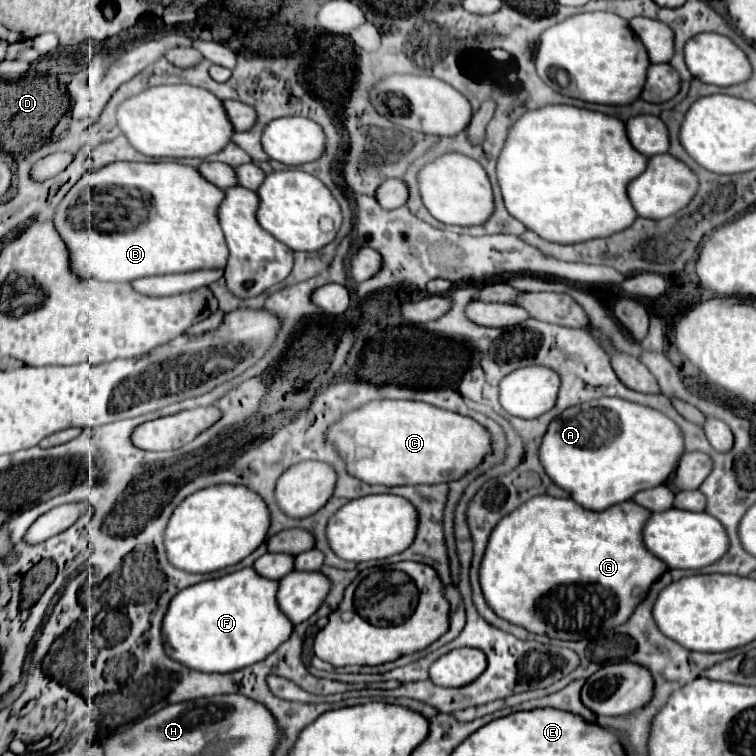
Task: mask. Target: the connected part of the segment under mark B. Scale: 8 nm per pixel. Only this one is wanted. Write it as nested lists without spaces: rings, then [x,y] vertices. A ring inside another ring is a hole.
[[[114,162],[96,172],[84,174],[66,198],[60,202],[54,224],[64,242],[70,244],[70,260],[76,274],[82,278],[98,278],[104,282],[132,282],[144,276],[176,274],[194,270],[224,270],[228,246],[218,222],[218,206],[224,200],[224,190],[210,184],[194,166],[178,162]],[[102,184],[136,186],[150,198],[146,220],[138,226],[120,232],[100,232],[96,226],[74,224],[72,208],[84,190],[102,190]]]

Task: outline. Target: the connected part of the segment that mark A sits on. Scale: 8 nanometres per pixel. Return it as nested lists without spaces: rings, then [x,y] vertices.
[[[622,398],[590,400],[586,402],[586,406],[582,404],[564,410],[558,418],[550,422],[550,428],[544,434],[540,446],[540,460],[554,484],[570,492],[572,500],[576,500],[580,506],[596,512],[632,500],[634,494],[638,494],[640,490],[660,486],[676,470],[682,454],[684,434],[672,418],[668,418],[660,410]]]

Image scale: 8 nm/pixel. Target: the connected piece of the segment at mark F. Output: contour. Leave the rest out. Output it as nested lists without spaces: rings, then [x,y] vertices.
[[[242,568],[242,570],[236,570],[236,572],[226,574],[222,578],[216,578],[216,580],[204,580],[200,584],[194,584],[192,588],[186,588],[186,590],[178,592],[176,598],[170,602],[170,608],[168,608],[166,618],[164,618],[164,646],[166,646],[166,654],[170,654],[170,658],[182,662],[184,666],[190,666],[192,670],[200,670],[200,672],[234,672],[238,668],[250,666],[252,662],[260,662],[262,658],[270,656],[282,642],[286,642],[290,638],[292,630],[294,630],[294,624],[286,618],[286,614],[278,606],[276,594],[278,594],[278,580],[264,578],[254,568]]]

